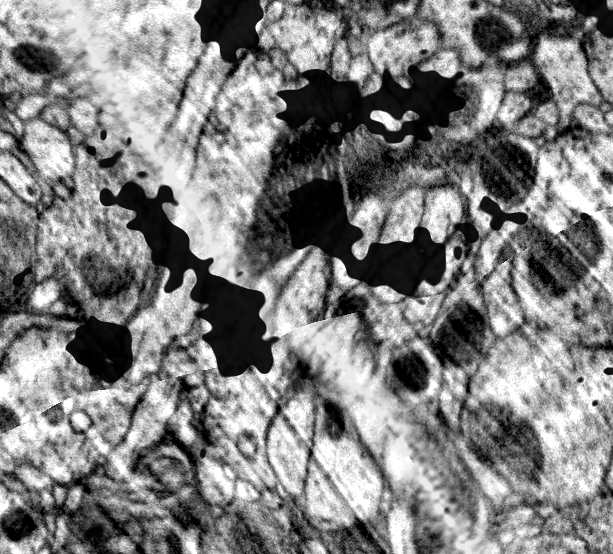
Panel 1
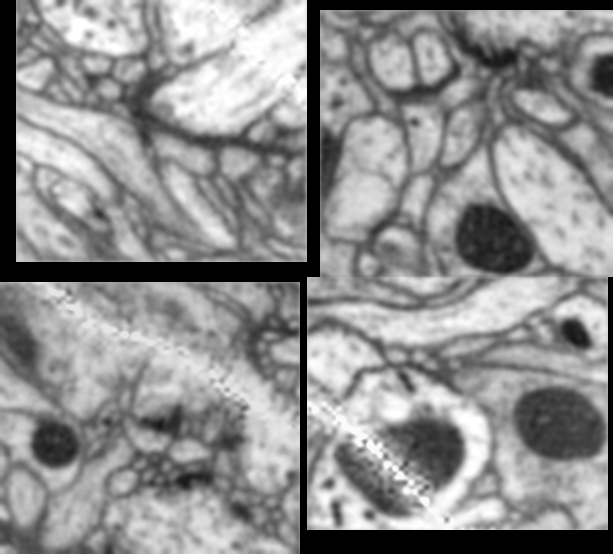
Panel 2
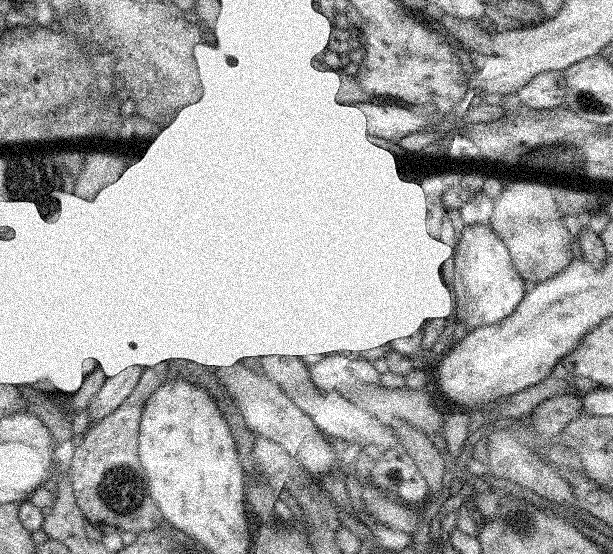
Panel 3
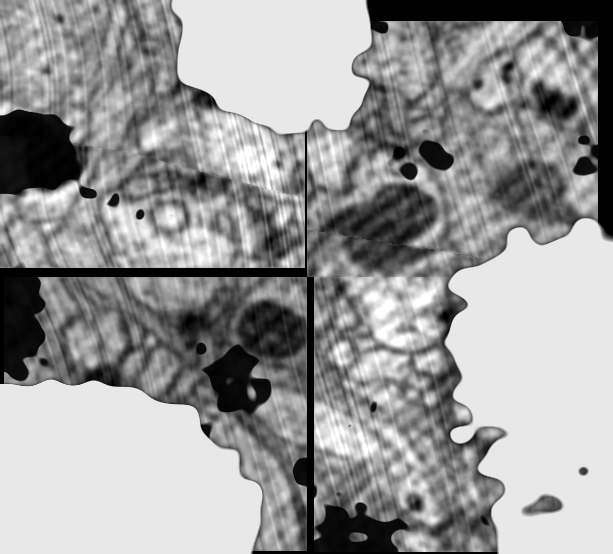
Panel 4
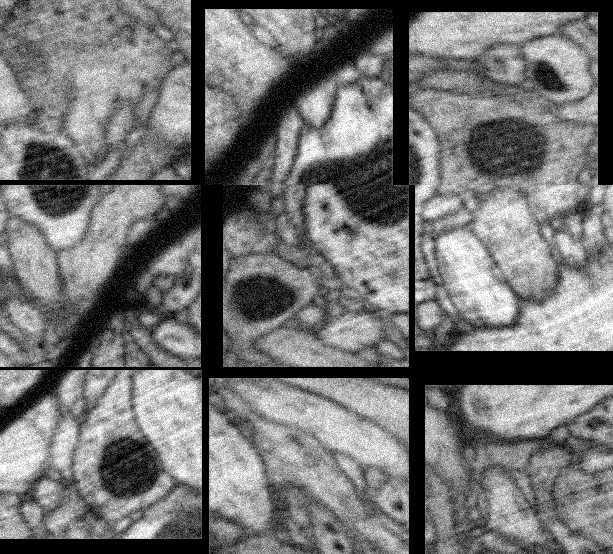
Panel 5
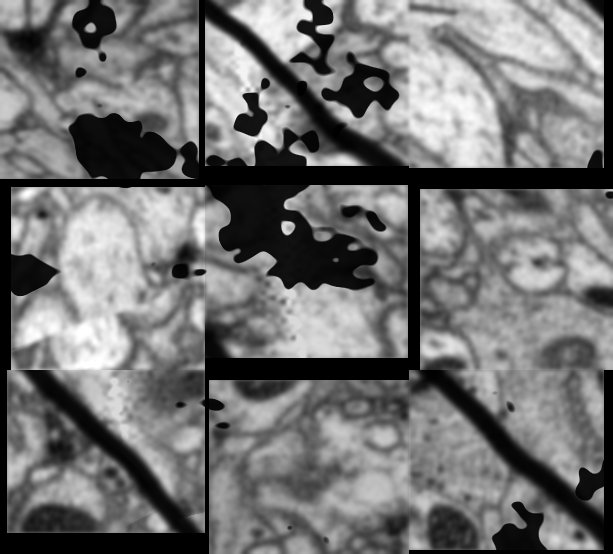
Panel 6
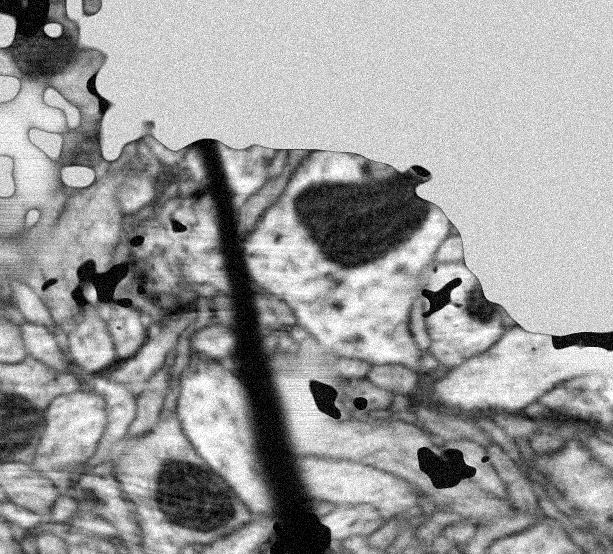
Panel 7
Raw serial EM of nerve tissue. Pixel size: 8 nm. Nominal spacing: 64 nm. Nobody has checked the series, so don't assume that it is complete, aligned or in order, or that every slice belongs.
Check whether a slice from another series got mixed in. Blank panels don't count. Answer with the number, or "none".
1

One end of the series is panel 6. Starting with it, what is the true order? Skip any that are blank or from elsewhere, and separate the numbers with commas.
6, 4, 3, 5, 2, 7

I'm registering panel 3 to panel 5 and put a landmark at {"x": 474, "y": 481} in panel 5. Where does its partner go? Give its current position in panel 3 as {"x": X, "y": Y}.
{"x": 469, "y": 439}

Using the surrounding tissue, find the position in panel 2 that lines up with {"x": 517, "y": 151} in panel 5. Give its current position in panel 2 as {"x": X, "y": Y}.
{"x": 575, "y": 428}

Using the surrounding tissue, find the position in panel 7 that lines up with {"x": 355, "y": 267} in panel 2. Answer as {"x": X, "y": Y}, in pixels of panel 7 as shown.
{"x": 56, "y": 504}

